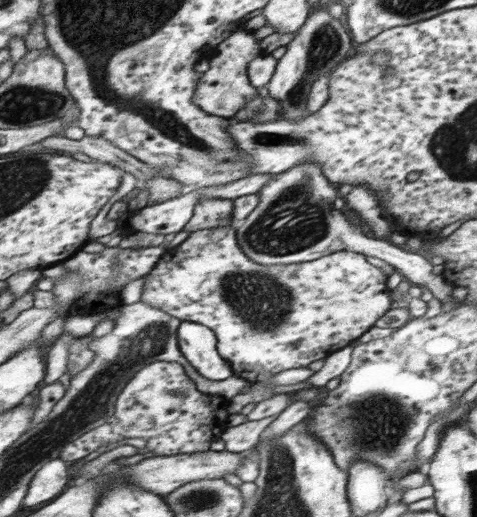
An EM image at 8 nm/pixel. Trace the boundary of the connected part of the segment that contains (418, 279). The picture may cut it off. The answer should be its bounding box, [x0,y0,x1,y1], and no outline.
[237,163,461,312]

